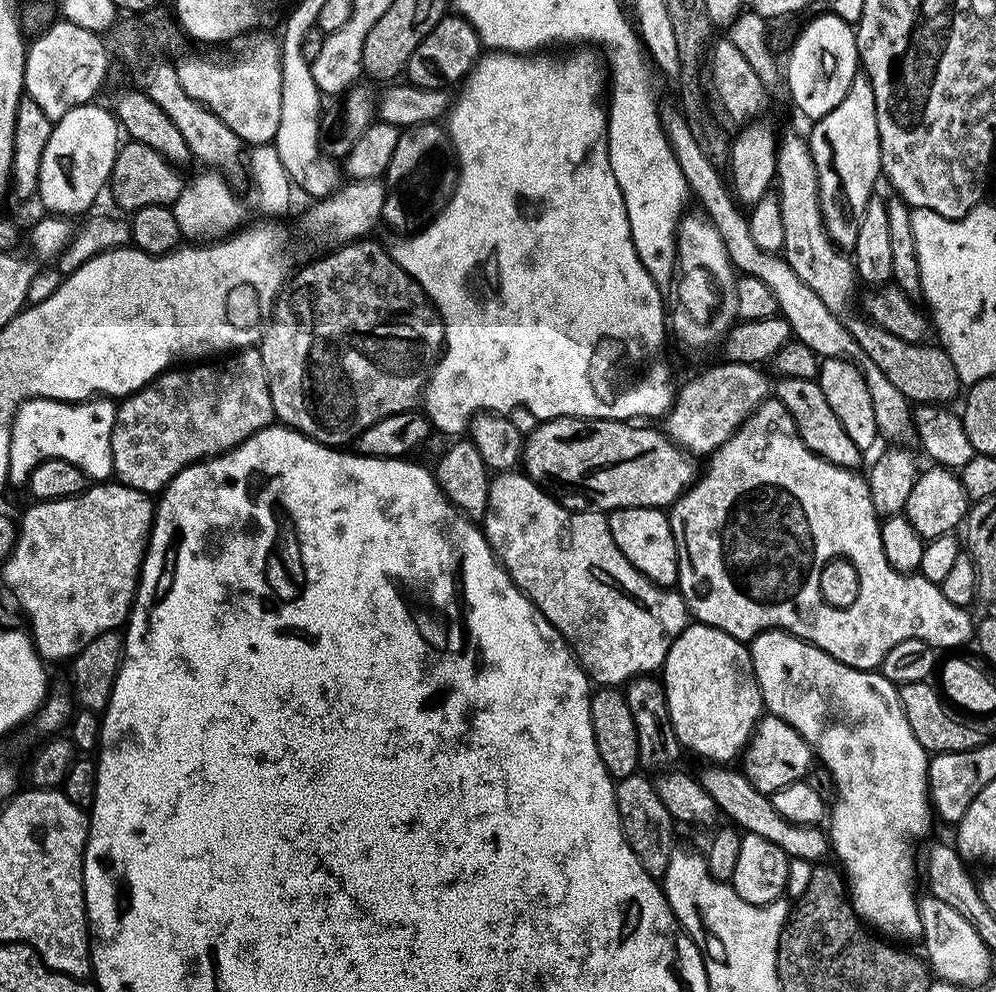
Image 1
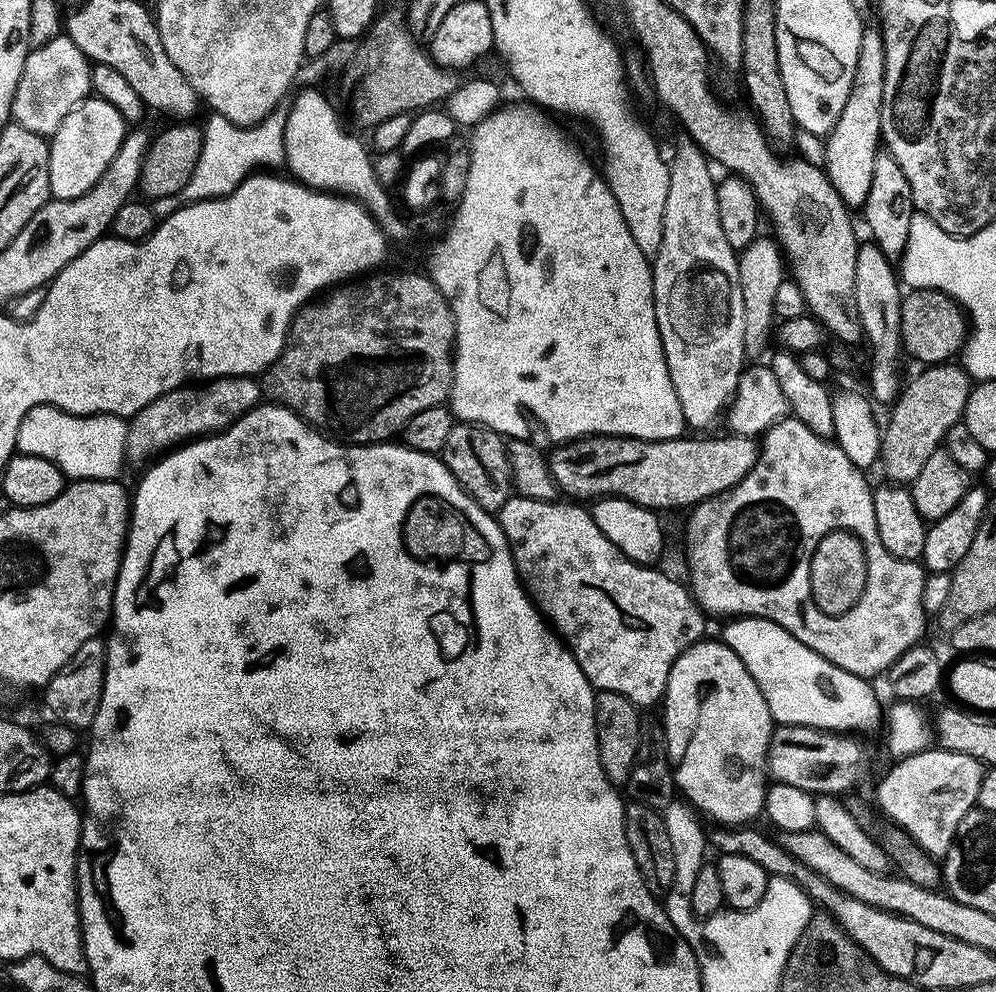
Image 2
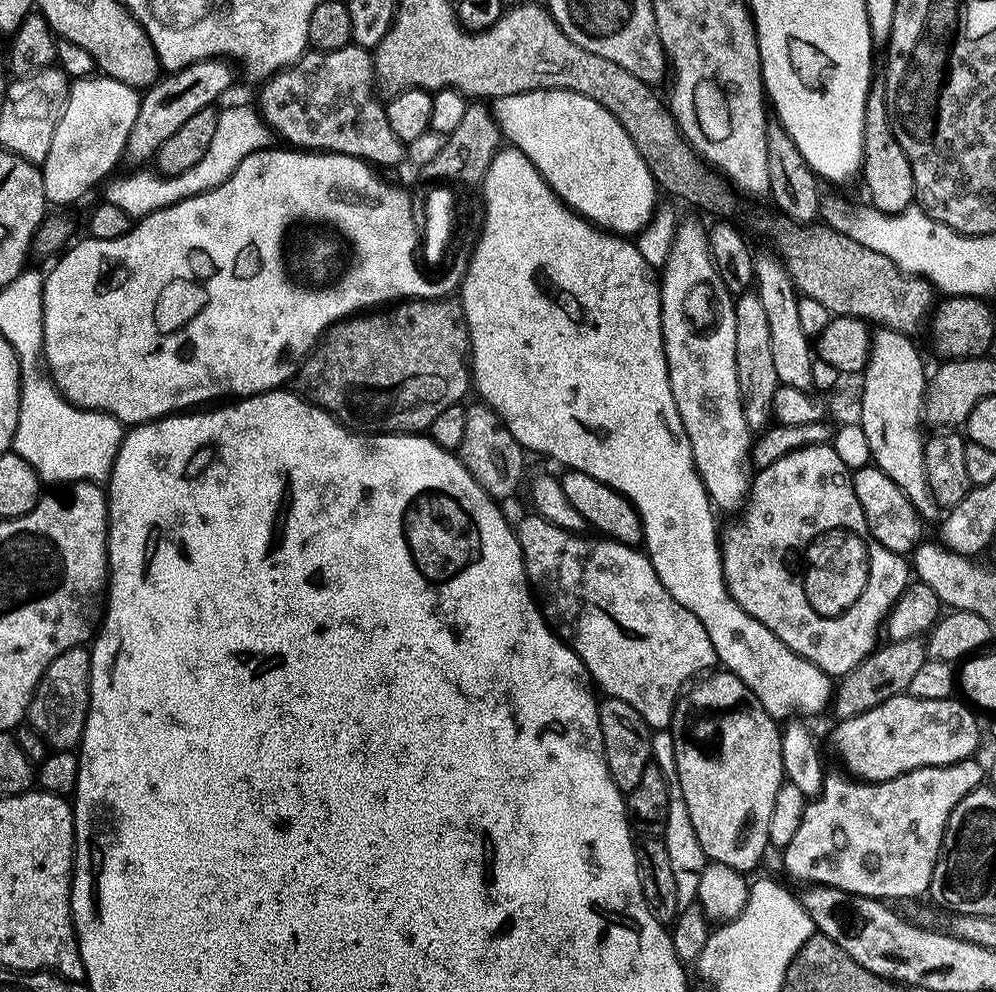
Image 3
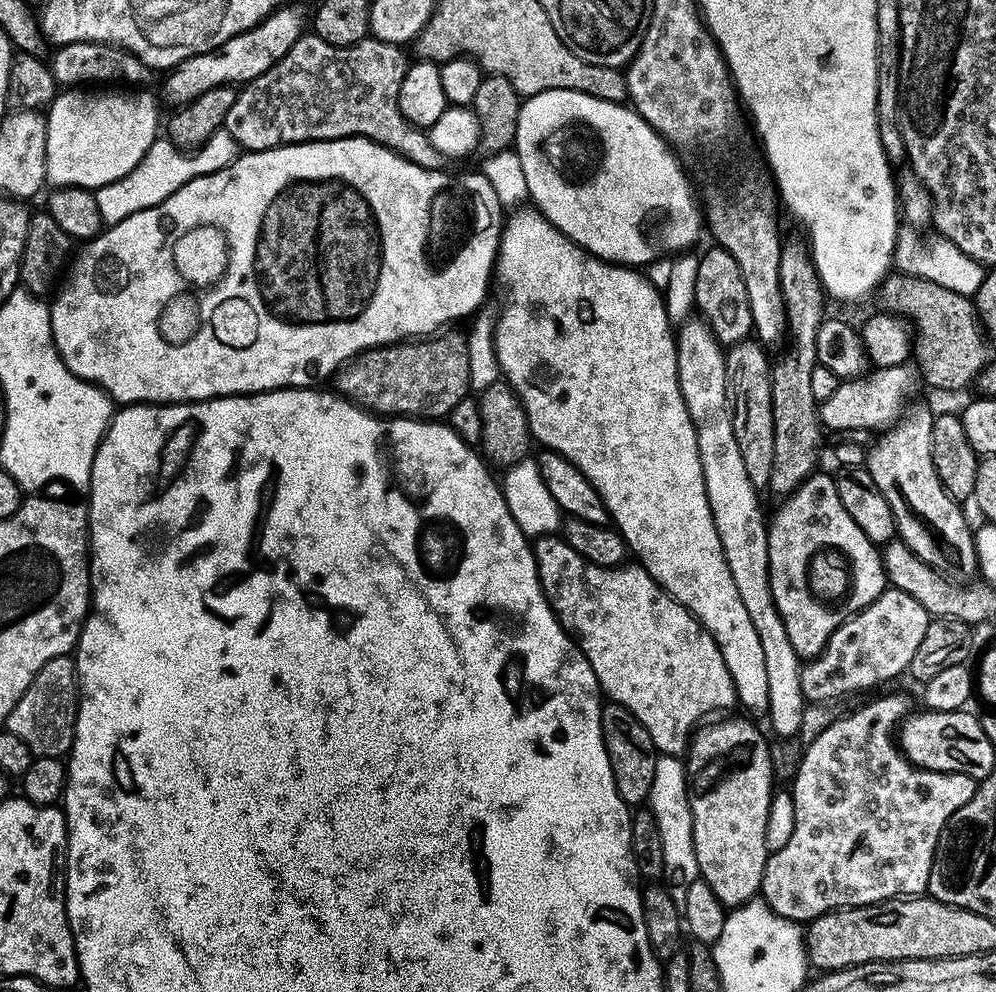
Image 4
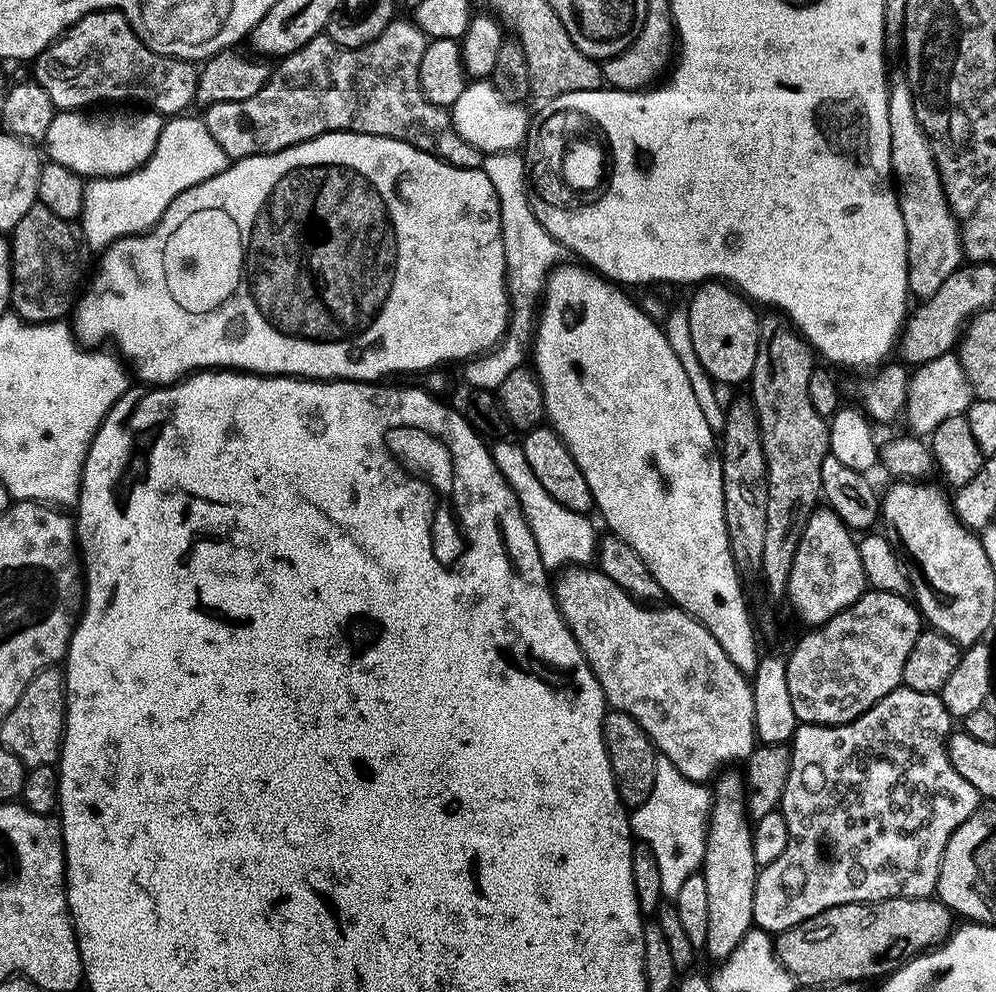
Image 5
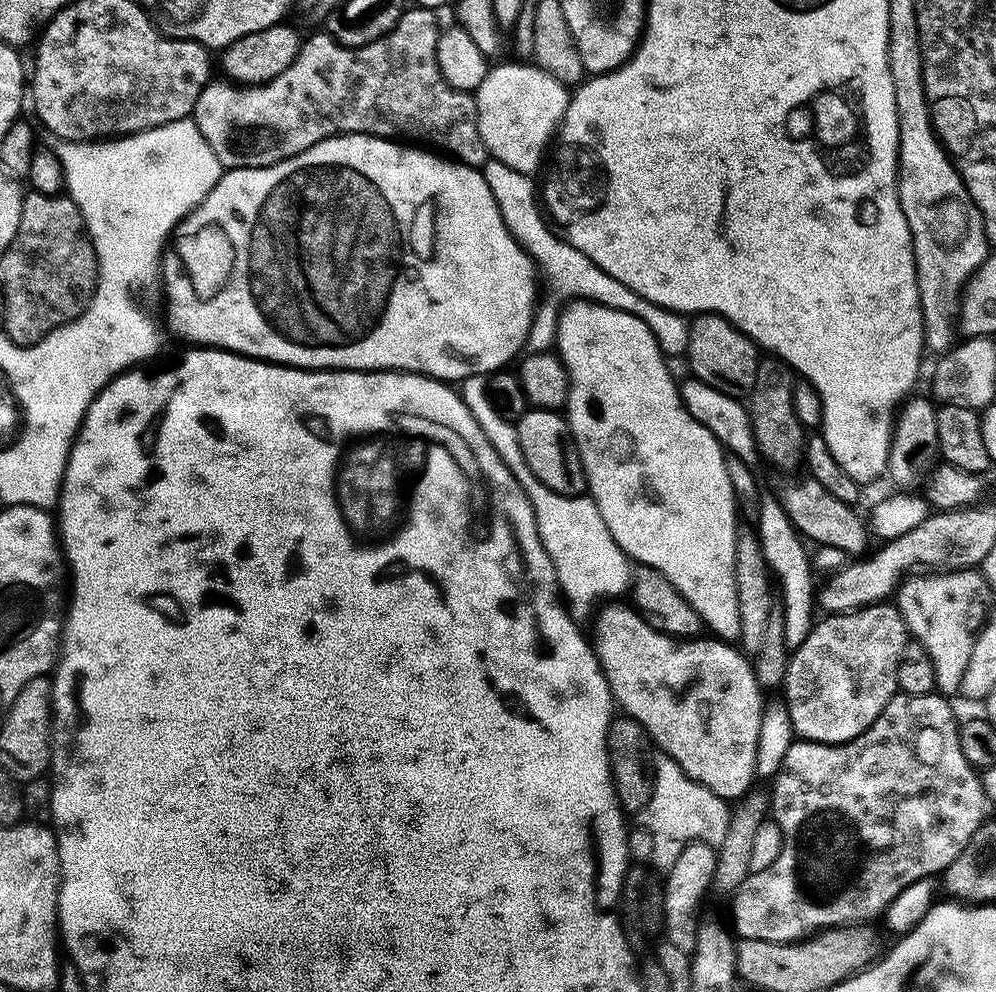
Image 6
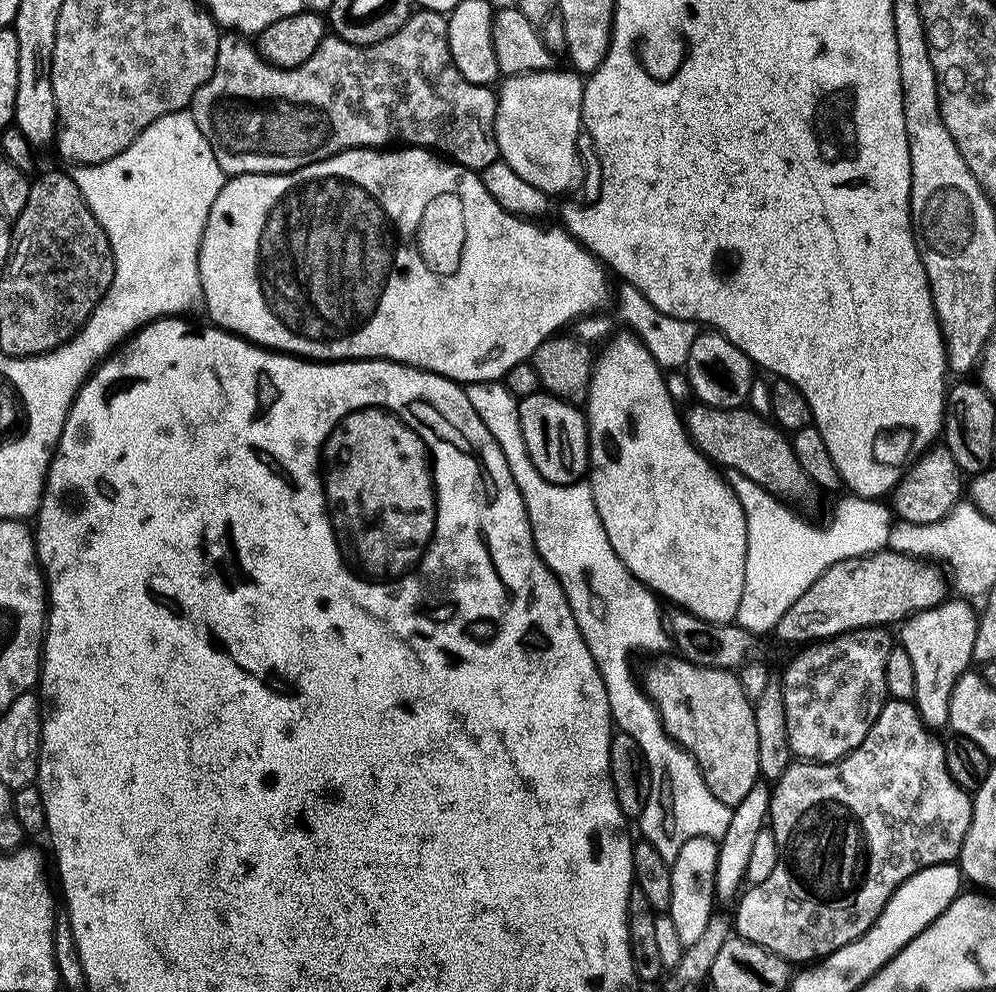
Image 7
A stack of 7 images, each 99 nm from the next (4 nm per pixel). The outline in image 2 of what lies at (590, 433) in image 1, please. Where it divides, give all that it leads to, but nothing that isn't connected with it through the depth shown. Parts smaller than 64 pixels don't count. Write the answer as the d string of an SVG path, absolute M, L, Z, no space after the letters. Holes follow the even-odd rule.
M739 434L729 435L729 440L688 440L689 438L681 438L679 440L663 440L662 442L650 442L649 440L627 440L624 436L594 436L586 440L578 440L567 446L557 447L556 453L551 453L550 463L552 465L552 477L556 480L561 493L565 497L571 498L576 502L595 502L605 499L609 496L617 496L623 500L634 502L643 508L649 508L651 512L657 514L665 514L664 512L672 512L675 508L695 509L697 504L704 504L708 500L717 499L736 488L747 478L750 470L754 470L754 466L760 460L761 445L757 443L753 437L742 436Z

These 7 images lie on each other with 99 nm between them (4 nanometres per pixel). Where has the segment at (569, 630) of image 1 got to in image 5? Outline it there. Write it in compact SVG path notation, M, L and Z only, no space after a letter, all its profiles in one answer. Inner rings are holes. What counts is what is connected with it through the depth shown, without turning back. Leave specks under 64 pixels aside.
M577 566L561 571L559 576L560 581L555 581L554 584L556 604L560 607L560 614L568 624L568 629L574 634L582 654L587 658L589 666L592 667L592 673L598 678L604 691L605 701L615 711L630 714L630 718L634 718L634 722L638 722L638 726L642 726L642 730L646 730L646 734L654 742L657 753L663 759L669 760L683 776L690 778L690 782L707 785L709 782L715 781L725 770L731 769L728 768L731 764L736 764L739 760L747 762L751 758L758 747L753 685L746 673L738 670L738 666L734 666L734 662L730 662L726 650L722 650L722 646L714 638L714 634L710 634L706 625L700 624L695 618L675 606L667 606L668 608L660 608L664 606L645 607L645 605L633 600L626 590L622 590L622 586L618 586L618 582L610 582L610 578L606 578L606 574L588 566Z

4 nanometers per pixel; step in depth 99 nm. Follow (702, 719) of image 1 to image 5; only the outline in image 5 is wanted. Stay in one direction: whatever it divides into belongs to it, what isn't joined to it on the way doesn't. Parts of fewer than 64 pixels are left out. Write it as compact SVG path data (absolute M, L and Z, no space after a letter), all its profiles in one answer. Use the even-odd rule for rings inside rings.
M724 774L715 781L712 819L708 826L708 839L703 849L702 875L710 893L710 934L707 955L723 962L753 931L754 890L758 869L754 856L753 821L749 817L746 799L746 780L743 775Z

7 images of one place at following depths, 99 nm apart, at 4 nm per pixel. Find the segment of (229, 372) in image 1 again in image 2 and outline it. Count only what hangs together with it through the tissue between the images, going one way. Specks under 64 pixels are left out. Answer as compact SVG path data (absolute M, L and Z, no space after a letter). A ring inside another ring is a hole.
M231 376L228 380L213 380L199 386L174 390L132 417L128 424L127 463L147 465L194 440L227 432L246 414L261 407L261 404L261 381L251 376Z

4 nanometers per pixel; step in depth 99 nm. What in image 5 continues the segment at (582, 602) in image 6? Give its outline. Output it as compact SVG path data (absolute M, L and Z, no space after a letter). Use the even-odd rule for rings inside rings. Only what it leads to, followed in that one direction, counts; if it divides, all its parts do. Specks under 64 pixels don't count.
M519 443L495 445L492 457L496 459L498 470L502 470L506 482L512 487L522 506L545 568L567 570L591 565L598 556L598 536L596 540L596 528L591 524L591 519L574 510L566 510L562 502L554 502L554 498L550 498L550 493L544 489L542 482L538 482L530 462L526 462L526 454Z

